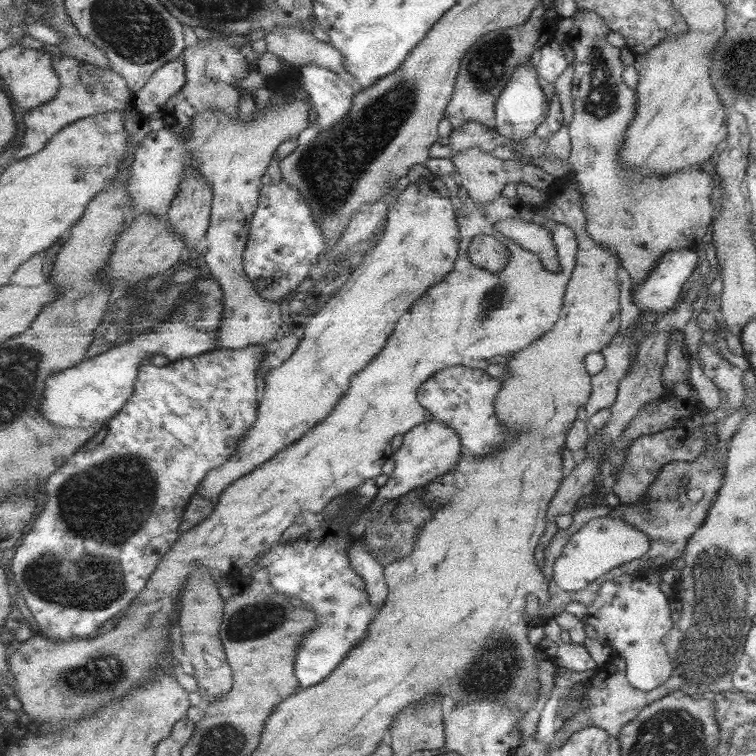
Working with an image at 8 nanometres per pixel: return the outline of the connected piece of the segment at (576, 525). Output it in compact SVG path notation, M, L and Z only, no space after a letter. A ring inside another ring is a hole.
M741 409L734 413L729 412L723 420L714 423L717 435L719 436L719 443L717 443L715 450L717 455L713 456L708 454L708 452L702 453L701 456L692 460L691 464L687 464L689 468L677 468L677 464L671 464L669 474L667 474L667 470L663 468L663 472L657 475L655 481L647 487L644 497L638 504L620 504L619 506L609 507L605 504L595 505L592 500L582 501L571 513L571 524L563 530L557 530L553 537L551 537L549 544L543 550L544 559L541 570L543 570L546 581L550 583L550 600L548 600L548 603L544 604L544 606L540 606L536 604L534 594L528 595L528 603L526 604L528 623L534 621L534 619L548 620L560 614L563 612L565 604L570 600L577 600L577 602L580 602L583 606L589 606L591 601L597 596L597 590L599 590L600 584L620 574L632 574L637 570L646 570L646 568L659 570L665 567L668 561L681 559L687 539L702 523L706 512L712 504L711 498L713 498L713 495L717 494L722 484L721 479L725 474L723 460L727 452L724 442L725 440L729 440L737 429L739 429L742 417L741 413ZM685 476L687 476L687 479L685 479ZM602 516L618 518L635 528L635 530L640 530L643 534L646 534L649 539L647 552L644 552L638 559L624 562L618 567L604 572L593 582L590 582L583 590L578 590L577 592L565 592L561 590L552 579L552 564L554 563L554 558L557 558L561 554L565 543L571 538L572 534L575 534L575 532L583 526L583 524L587 524L589 520L601 518Z

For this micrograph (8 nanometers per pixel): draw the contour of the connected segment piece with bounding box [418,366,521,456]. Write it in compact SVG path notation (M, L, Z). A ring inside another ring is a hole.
M455 366L453 368L447 368L447 370L443 370L443 372L439 372L439 374L435 374L433 378L429 378L429 380L425 381L419 387L419 392L418 392L419 403L421 403L423 407L426 407L427 410L429 410L431 414L434 415L435 419L439 419L441 422L447 423L450 427L453 427L455 430L458 430L458 433L460 434L460 437L462 438L462 445L465 446L465 448L468 448L473 455L486 456L486 454L492 454L492 452L496 452L496 450L500 450L500 448L504 446L504 442L506 442L506 440L510 440L510 438L514 438L514 436L516 436L516 433L521 433L521 432L516 432L516 430L513 427L506 427L501 421L499 421L499 418L497 418L497 411L495 410L495 402L497 400L497 394L499 394L499 391L502 389L501 382L502 382L502 379L497 380L497 378L493 378L491 374L487 374L487 372L483 370L471 370L470 368L467 368L467 366Z

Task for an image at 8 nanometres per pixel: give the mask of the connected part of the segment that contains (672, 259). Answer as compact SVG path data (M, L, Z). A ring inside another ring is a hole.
M684 248L666 250L666 253L659 257L654 267L648 272L648 275L630 290L631 302L640 310L650 310L659 315L664 315L680 300L681 285L687 280L691 271L697 268L696 262L700 260L700 256L699 252Z

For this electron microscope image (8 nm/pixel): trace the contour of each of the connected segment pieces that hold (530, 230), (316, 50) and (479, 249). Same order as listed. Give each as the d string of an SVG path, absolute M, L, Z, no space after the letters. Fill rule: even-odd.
M506 218L497 223L499 233L513 239L519 246L536 254L548 271L557 270L558 260L549 231L534 222L521 218Z
M275 27L264 38L268 51L287 60L290 65L317 65L343 74L347 82L353 75L347 70L343 53L331 43L317 40L307 29L301 27Z
M478 234L470 243L470 257L473 264L498 273L508 261L510 251L490 234Z

